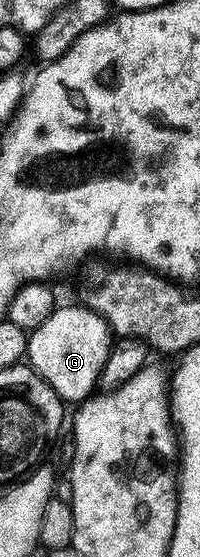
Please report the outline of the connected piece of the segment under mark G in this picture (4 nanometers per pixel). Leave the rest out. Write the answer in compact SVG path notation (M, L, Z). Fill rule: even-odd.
M83 305L59 306L35 331L28 335L28 363L42 374L42 379L62 399L85 401L91 398L94 386L99 386L102 370L110 356L112 332L110 324L98 314Z

